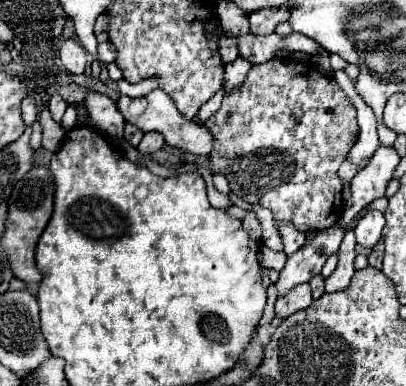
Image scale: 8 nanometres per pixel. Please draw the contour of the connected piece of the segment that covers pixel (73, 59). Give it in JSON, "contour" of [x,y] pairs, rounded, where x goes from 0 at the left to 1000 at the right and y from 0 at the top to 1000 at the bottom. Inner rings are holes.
{"contour":[[[187,104],[153,109],[148,155],[172,192],[207,192],[212,181],[212,130]]]}

